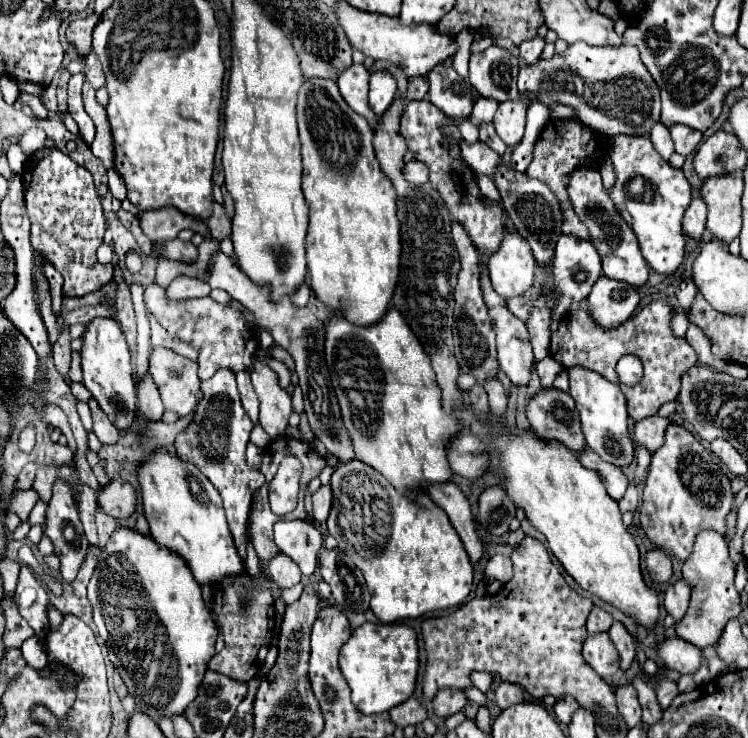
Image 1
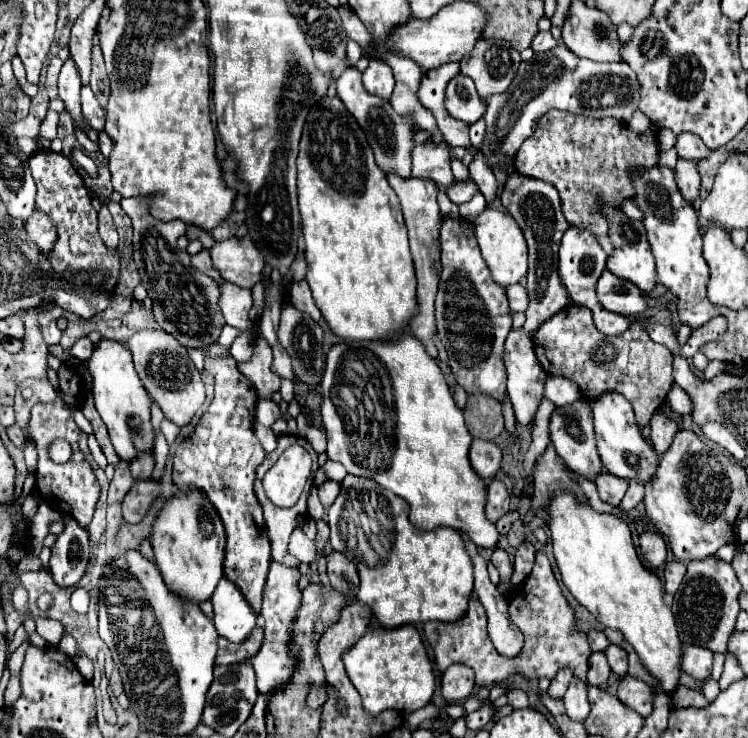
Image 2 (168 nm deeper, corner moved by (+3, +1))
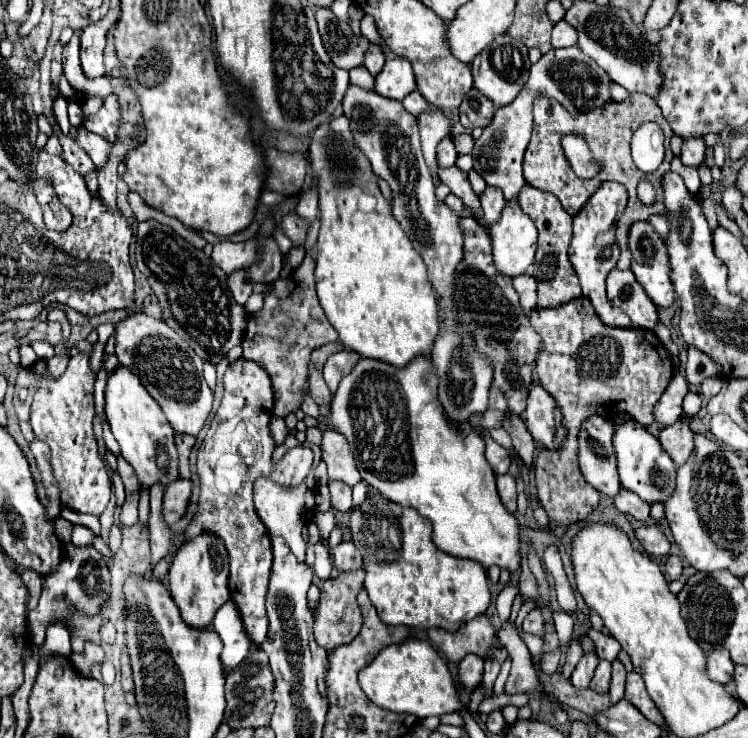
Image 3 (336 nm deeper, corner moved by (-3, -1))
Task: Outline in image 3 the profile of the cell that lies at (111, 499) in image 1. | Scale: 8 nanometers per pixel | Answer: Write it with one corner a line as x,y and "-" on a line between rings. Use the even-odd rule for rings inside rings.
176,479
166,487
164,499
162,499
162,519
168,525
176,523
184,515
190,499
190,487
192,485
186,479

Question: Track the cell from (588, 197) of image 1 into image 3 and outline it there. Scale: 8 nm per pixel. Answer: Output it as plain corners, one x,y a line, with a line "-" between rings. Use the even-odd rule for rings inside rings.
640,221
630,227
628,245
634,255
630,269
636,281
658,307
670,307
676,295
668,277
668,255
664,253
664,239
650,227
650,223

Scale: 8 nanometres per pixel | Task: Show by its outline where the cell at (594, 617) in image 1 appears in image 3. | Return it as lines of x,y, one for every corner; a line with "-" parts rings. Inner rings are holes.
590,629
588,635
592,637
592,641
594,641
594,645
596,645
596,655
598,655
600,659
614,661
614,659
618,657
620,645
618,645
618,641
616,641
614,637
608,637
608,635
604,635
604,633
600,633
600,631
594,631
594,629

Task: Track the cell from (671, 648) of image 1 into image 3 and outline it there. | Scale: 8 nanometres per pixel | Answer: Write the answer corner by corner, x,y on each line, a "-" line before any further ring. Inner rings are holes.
712,651
708,653
708,659
706,659
706,673
712,681
716,683
728,683
732,681
732,659
728,657
728,653
724,651

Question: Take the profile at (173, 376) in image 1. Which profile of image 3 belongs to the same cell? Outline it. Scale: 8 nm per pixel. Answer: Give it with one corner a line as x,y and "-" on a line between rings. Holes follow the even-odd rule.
132,313
116,325
116,357
140,377
148,393
158,401
176,433
198,435
212,409
212,391
202,375
202,359
162,319

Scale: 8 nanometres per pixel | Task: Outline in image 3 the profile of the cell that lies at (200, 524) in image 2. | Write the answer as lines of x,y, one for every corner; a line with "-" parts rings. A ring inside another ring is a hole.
200,533
194,539
186,539
172,557
168,571
168,587
174,597
182,619
192,627
208,627
218,607
230,599
228,589
228,551
224,541
216,533

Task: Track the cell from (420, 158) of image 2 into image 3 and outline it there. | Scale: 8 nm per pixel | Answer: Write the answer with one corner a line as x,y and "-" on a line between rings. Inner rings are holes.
446,137
444,141
440,141
440,145
438,145
438,149
436,149
438,167
440,167
440,169
448,169
448,167
452,167
454,161
456,161
456,157
458,157
458,153
456,153
456,149
454,149
452,139

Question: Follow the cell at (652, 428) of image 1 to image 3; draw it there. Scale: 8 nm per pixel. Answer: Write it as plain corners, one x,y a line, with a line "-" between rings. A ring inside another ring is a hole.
676,421
674,425
664,427
658,435
658,441
678,467
690,457
694,449
694,433
686,421

